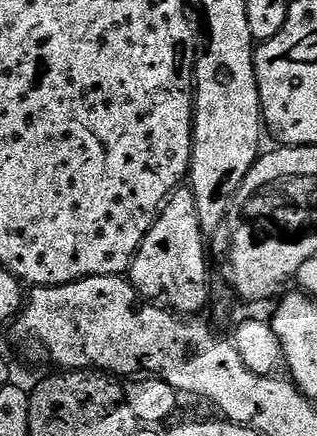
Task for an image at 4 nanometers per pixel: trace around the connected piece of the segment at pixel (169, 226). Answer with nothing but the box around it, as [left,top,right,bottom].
[127,188,211,314]

